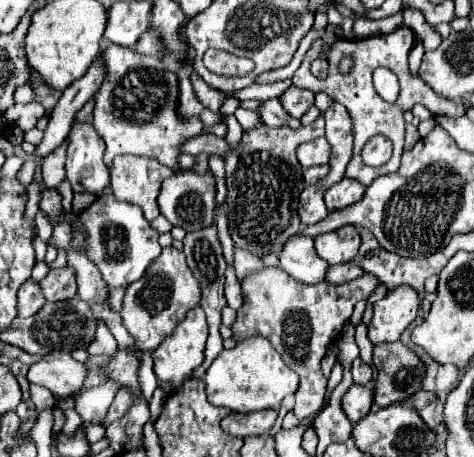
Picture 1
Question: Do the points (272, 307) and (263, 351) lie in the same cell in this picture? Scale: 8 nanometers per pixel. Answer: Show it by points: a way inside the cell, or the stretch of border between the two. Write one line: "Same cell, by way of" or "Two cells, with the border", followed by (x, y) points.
Two cells, with the border (238, 342), (253, 336), (262, 336), (269, 339), (274, 349), (286, 362), (286, 365), (299, 375), (299, 387), (296, 393)

